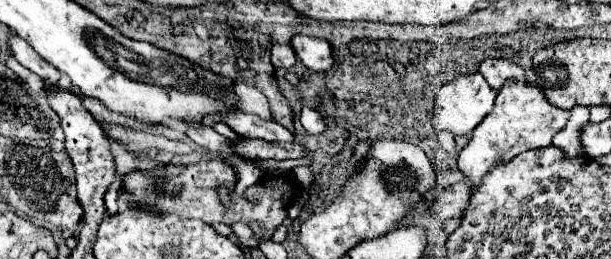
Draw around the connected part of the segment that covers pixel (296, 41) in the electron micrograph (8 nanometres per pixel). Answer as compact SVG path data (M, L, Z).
M294 35L292 37L292 49L296 57L312 71L324 73L332 69L332 47L318 37L304 37L304 35Z

